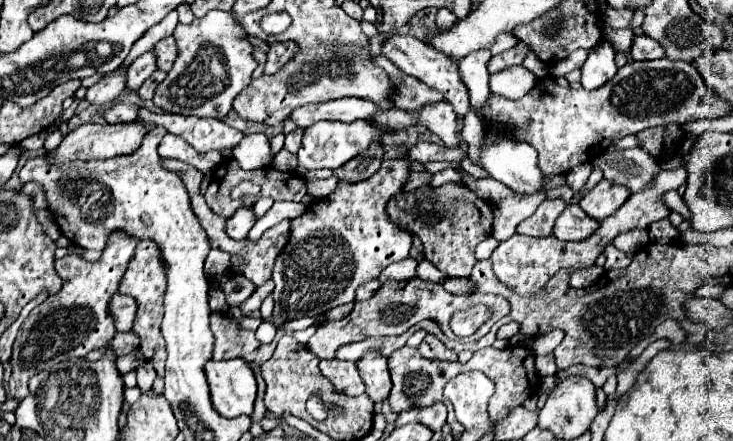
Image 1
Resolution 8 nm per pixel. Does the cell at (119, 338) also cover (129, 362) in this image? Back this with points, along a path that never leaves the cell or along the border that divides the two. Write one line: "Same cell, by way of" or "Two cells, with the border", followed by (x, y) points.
Two cells, with the border (118, 357), (128, 355), (133, 350), (139, 348)

